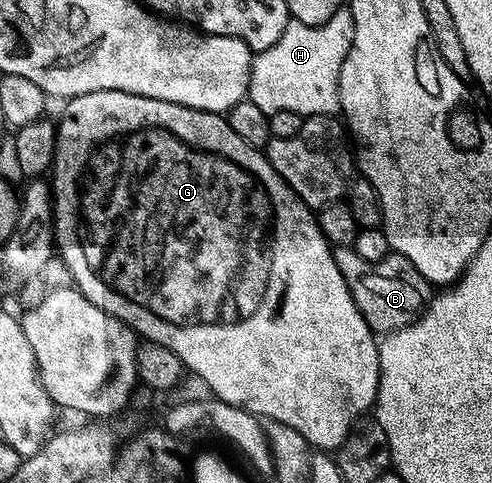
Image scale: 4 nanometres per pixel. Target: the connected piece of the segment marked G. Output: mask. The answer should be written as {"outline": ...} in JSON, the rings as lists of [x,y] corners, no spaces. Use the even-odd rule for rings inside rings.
{"outline":[[[118,90],[80,94],[68,99],[64,106],[65,111],[61,114],[61,122],[59,118],[56,123],[57,151],[53,157],[51,171],[53,237],[56,253],[69,269],[75,289],[87,300],[91,300],[91,304],[95,304],[103,312],[125,323],[132,329],[134,335],[140,336],[144,341],[158,342],[171,348],[171,352],[179,356],[182,367],[188,373],[190,370],[191,373],[198,374],[217,393],[214,395],[220,401],[246,410],[248,414],[260,416],[271,422],[282,422],[295,428],[299,436],[309,441],[310,447],[317,449],[318,446],[321,449],[318,451],[338,450],[356,422],[374,409],[377,401],[377,385],[381,375],[379,342],[367,324],[367,320],[363,320],[343,280],[343,272],[339,272],[335,264],[333,247],[323,236],[314,211],[301,202],[296,192],[279,176],[279,172],[271,168],[268,158],[258,147],[246,144],[235,136],[235,132],[231,132],[228,121],[222,115]],[[79,200],[83,200],[81,216],[85,224],[85,244],[87,244],[83,252],[87,256],[89,248],[99,248],[103,256],[93,266],[95,272],[87,274],[93,280],[91,286],[85,284],[83,268],[75,256],[77,242],[75,242],[73,230],[77,222],[75,214],[79,216],[79,204],[81,204]]]}

